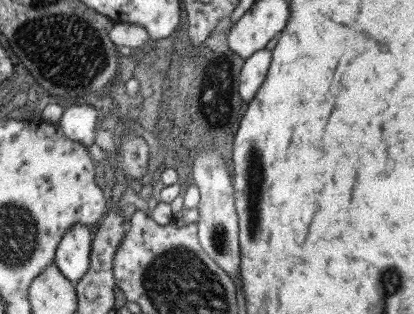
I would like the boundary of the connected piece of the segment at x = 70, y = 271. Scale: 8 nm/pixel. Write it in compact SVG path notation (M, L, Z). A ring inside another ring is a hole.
M73 224L65 230L57 243L53 265L72 284L79 280L89 268L89 253L92 231L85 226Z

